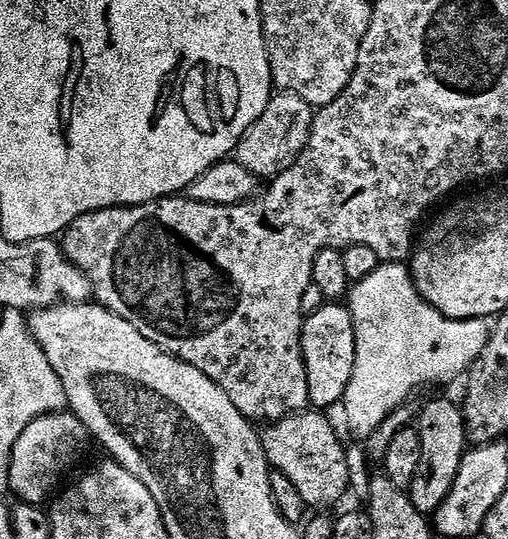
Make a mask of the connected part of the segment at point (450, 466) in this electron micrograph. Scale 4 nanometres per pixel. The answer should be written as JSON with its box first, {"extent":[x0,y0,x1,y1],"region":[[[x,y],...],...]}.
{"extent":[410,399,466,517],"region":[[[432,399],[418,415],[418,430],[422,441],[422,461],[418,467],[416,480],[410,488],[410,498],[414,509],[426,517],[435,516],[436,510],[452,492],[458,469],[464,460],[466,450],[466,428],[464,412],[448,399]]]}

